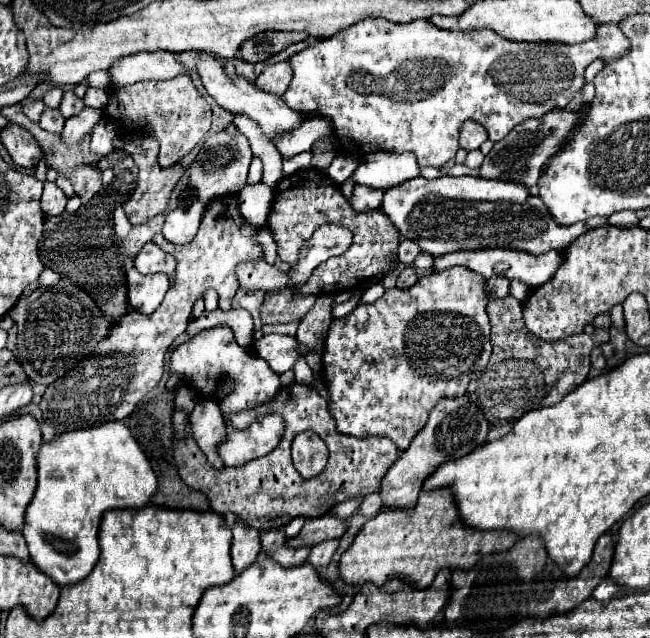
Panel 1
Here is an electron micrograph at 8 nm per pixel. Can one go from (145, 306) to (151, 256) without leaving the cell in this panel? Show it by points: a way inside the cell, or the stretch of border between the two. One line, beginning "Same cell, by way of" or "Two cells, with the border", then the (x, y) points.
Two cells, with the border (134, 268), (139, 273), (141, 273), (141, 275), (164, 273), (172, 279)

